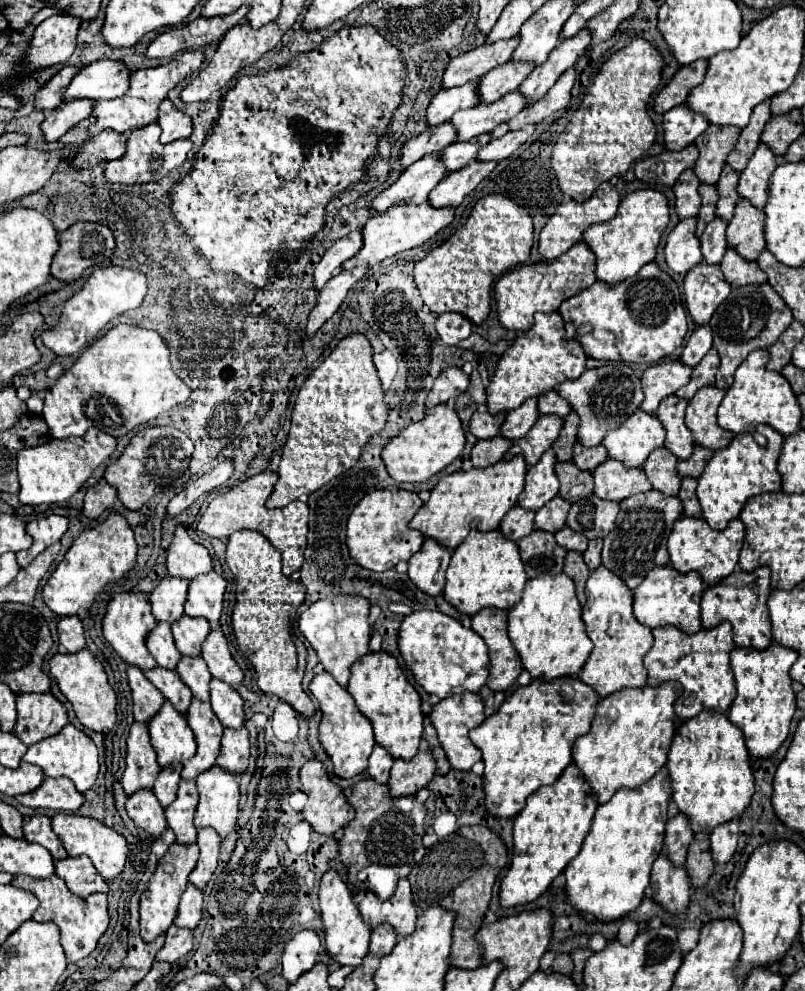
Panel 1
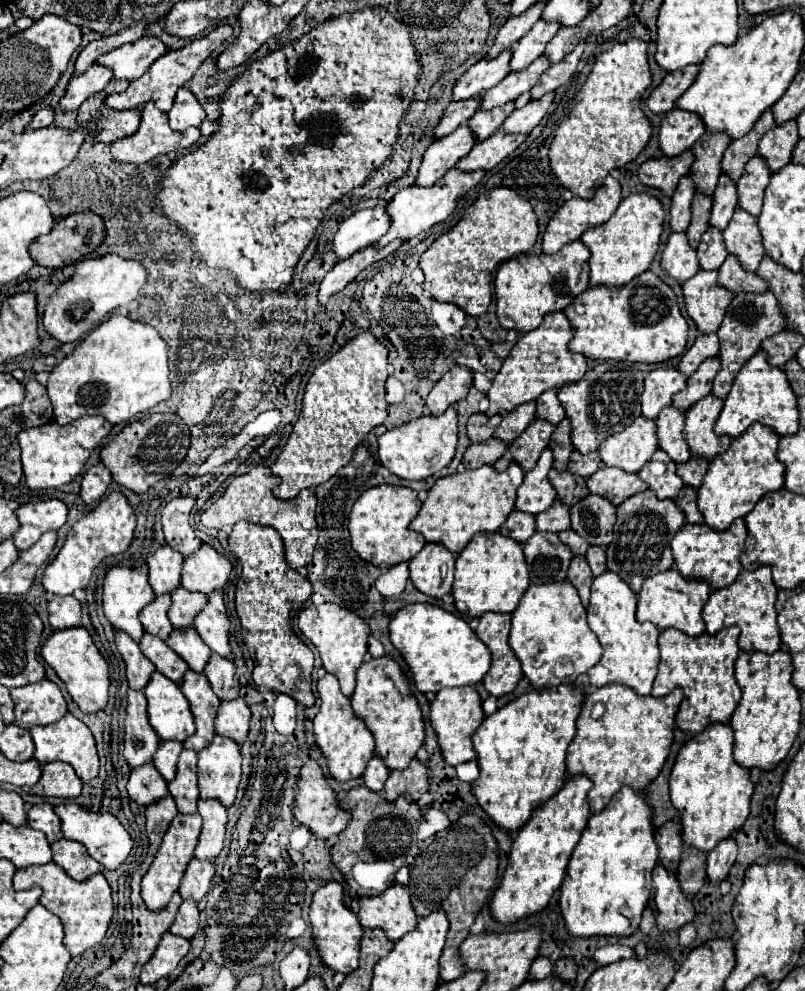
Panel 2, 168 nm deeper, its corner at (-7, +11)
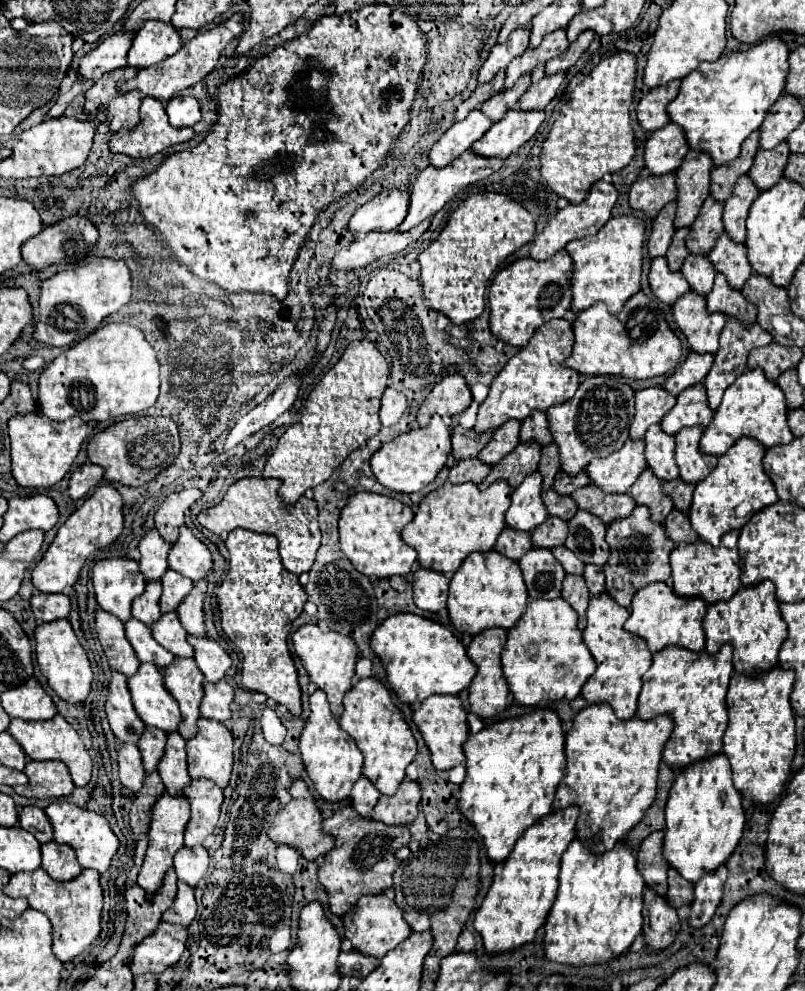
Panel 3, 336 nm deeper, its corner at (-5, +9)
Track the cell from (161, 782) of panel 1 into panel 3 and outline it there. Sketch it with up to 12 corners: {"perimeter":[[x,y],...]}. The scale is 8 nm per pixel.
{"perimeter":[[146,727],[140,753],[148,773],[158,771],[168,735]]}

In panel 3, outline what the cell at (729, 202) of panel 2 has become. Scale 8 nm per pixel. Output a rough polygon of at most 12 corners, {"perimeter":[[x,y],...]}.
{"perimeter":[[710,197],[690,227],[690,253],[708,253],[724,231],[722,207]]}

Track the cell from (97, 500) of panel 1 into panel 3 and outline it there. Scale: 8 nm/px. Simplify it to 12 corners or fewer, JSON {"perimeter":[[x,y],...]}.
{"perimeter":[[86,461],[68,485],[72,499],[92,493],[104,479],[102,467]]}

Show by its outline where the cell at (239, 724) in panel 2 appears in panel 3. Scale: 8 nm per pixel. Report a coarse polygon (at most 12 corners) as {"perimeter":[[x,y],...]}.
{"perimeter":[[206,683],[202,717],[228,725],[234,689]]}

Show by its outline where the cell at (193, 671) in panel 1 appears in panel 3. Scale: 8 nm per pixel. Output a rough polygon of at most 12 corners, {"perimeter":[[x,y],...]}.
{"perimeter":[[176,613],[162,615],[152,629],[164,649],[194,657]]}

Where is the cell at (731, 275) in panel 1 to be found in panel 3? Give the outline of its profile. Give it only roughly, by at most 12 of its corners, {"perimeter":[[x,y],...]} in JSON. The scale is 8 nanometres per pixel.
{"perimeter":[[716,275],[708,295],[708,311],[722,311],[744,323],[756,321],[756,311]]}

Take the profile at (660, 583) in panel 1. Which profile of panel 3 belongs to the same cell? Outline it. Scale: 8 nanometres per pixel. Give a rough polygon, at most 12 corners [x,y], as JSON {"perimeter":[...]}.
{"perimeter":[[666,583],[640,589],[626,631],[650,651],[704,649],[706,601]]}

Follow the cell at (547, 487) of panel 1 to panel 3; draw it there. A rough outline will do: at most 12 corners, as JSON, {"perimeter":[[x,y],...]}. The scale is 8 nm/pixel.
{"perimeter":[[542,475],[512,491],[506,525],[532,531],[546,517]]}

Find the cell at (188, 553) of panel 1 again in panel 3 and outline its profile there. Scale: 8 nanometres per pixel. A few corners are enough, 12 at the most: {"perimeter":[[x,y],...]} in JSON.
{"perimeter":[[196,489],[172,493],[154,515],[168,543],[178,541],[184,511],[198,497]]}

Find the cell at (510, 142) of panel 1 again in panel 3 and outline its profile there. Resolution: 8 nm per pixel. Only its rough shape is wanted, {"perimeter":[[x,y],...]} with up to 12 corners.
{"perimeter":[[564,73],[530,85],[518,107],[544,109],[556,95]]}

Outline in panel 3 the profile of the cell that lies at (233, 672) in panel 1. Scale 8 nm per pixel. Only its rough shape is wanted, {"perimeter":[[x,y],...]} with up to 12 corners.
{"perimeter":[[206,579],[178,607],[190,635],[206,635]]}

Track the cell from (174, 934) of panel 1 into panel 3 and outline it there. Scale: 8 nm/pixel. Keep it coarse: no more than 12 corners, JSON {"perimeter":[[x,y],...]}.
{"perimeter":[[178,883],[166,923],[188,927],[196,917],[196,899],[186,883]]}

